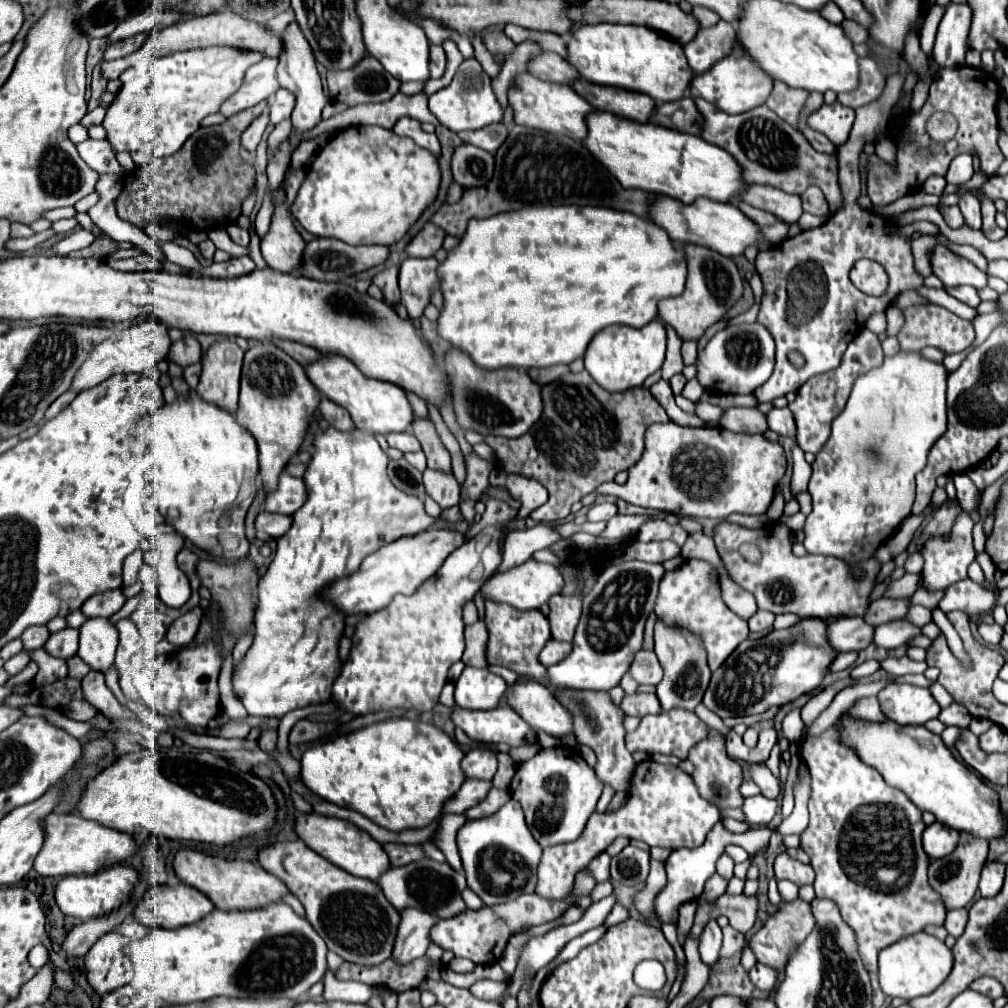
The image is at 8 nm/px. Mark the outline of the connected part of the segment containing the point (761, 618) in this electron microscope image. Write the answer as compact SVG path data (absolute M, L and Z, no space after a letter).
M757 611L751 619L749 619L749 629L751 631L763 631L763 633L769 633L773 629L773 621L775 621L775 615L769 613L769 611Z

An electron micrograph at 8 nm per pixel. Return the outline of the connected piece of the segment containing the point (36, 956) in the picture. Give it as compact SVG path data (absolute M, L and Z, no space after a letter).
M41 943L35 945L35 947L29 951L29 963L31 963L35 969L43 967L43 965L47 963L47 959L49 959L49 953L47 953L47 949L45 949Z

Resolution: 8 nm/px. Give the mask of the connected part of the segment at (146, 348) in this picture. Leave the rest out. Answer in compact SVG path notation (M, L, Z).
M153 317L143 321L143 323L133 325L129 329L117 331L109 339L95 345L95 349L89 353L85 363L75 373L69 391L75 391L75 393L87 391L87 389L103 383L105 379L109 379L111 375L117 375L117 373L139 373L141 375L169 353L169 345L171 345L171 341L169 341L167 329L163 325L159 325Z

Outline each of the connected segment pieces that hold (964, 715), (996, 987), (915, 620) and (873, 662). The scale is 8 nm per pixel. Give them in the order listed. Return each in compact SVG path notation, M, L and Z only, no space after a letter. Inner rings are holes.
M953 703L953 705L949 705L947 709L943 709L943 711L939 713L939 721L945 723L945 725L967 727L971 719L973 719L973 717L971 717L971 715L967 713L967 709L963 709L963 705L959 705L959 703Z
M991 977L975 979L969 987L971 987L973 991L977 991L977 993L983 993L983 995L991 997L991 999L997 999L997 997L1003 995L1003 987L999 985L999 981L995 981L995 979L991 979Z
M917 605L917 611L909 611L909 613L907 613L907 619L909 619L913 625L923 627L923 625L927 625L927 623L931 621L931 609Z
M869 659L869 661L861 663L861 665L857 665L857 667L851 671L851 675L853 675L855 679L861 679L861 677L873 675L877 669L879 669L879 661L877 661L877 659Z

